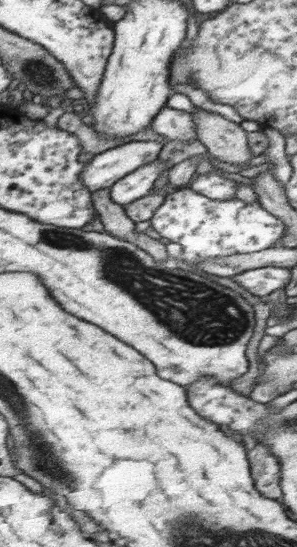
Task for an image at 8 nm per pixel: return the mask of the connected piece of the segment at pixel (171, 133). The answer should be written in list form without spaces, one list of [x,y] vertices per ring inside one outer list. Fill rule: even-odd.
[[[168,104],[154,120],[153,128],[157,133],[167,137],[170,142],[173,140],[193,142],[198,139],[192,114],[171,108]]]

